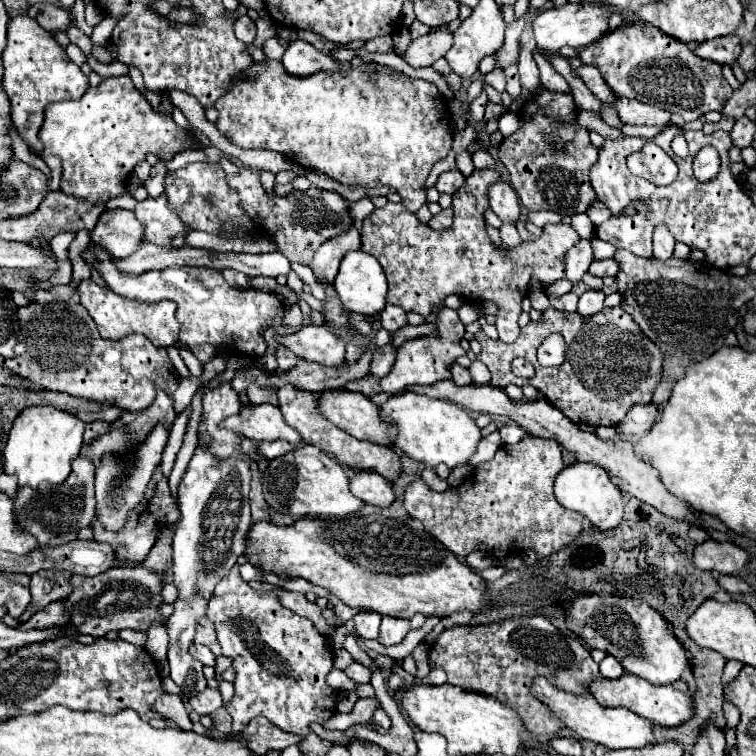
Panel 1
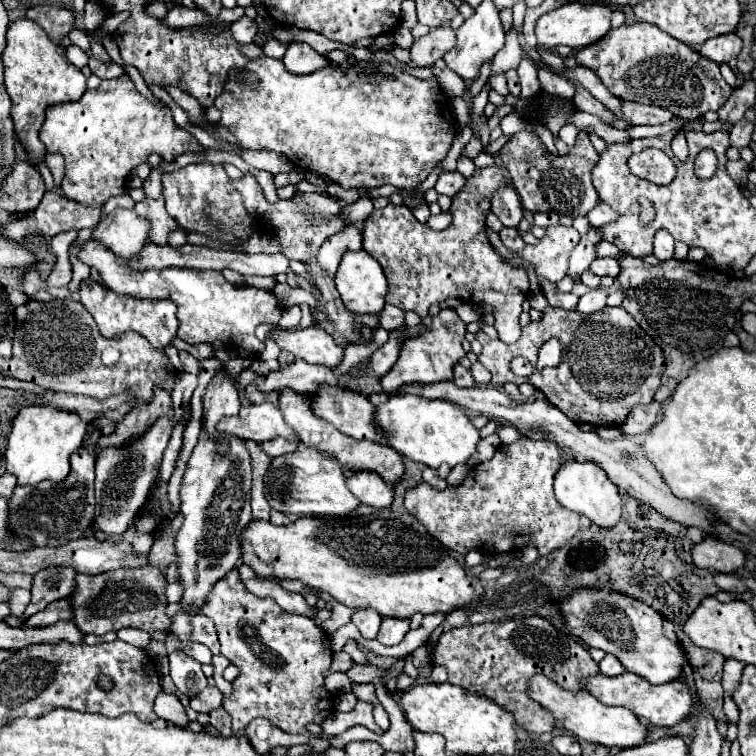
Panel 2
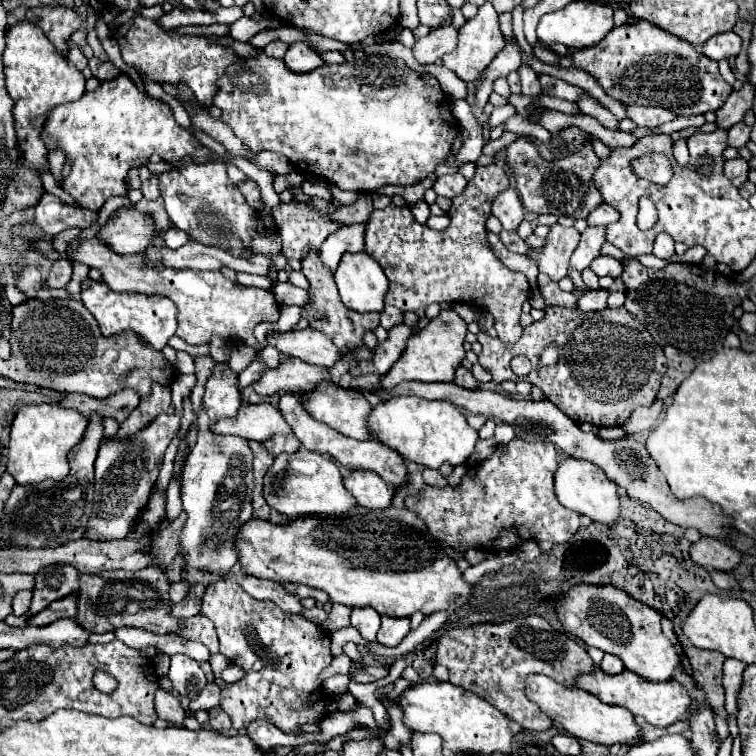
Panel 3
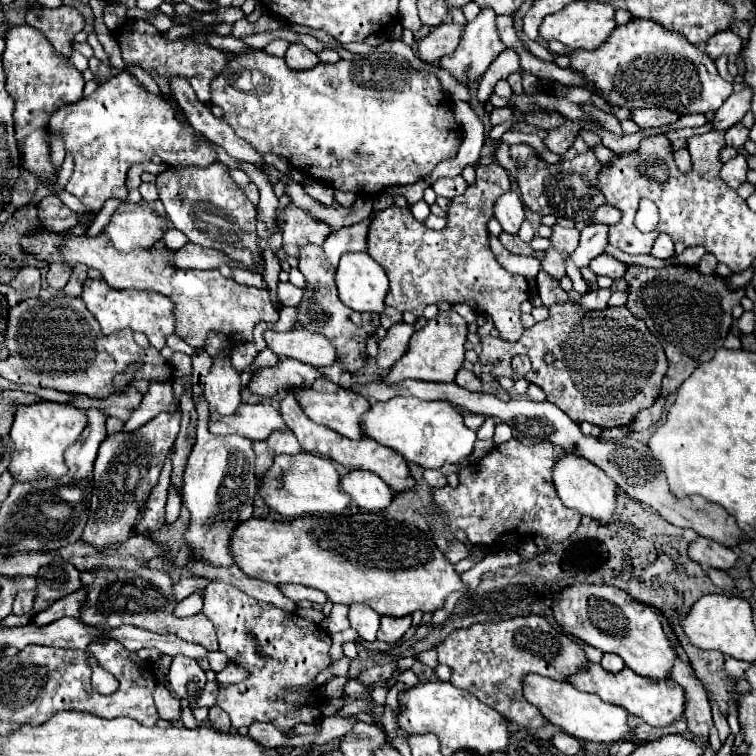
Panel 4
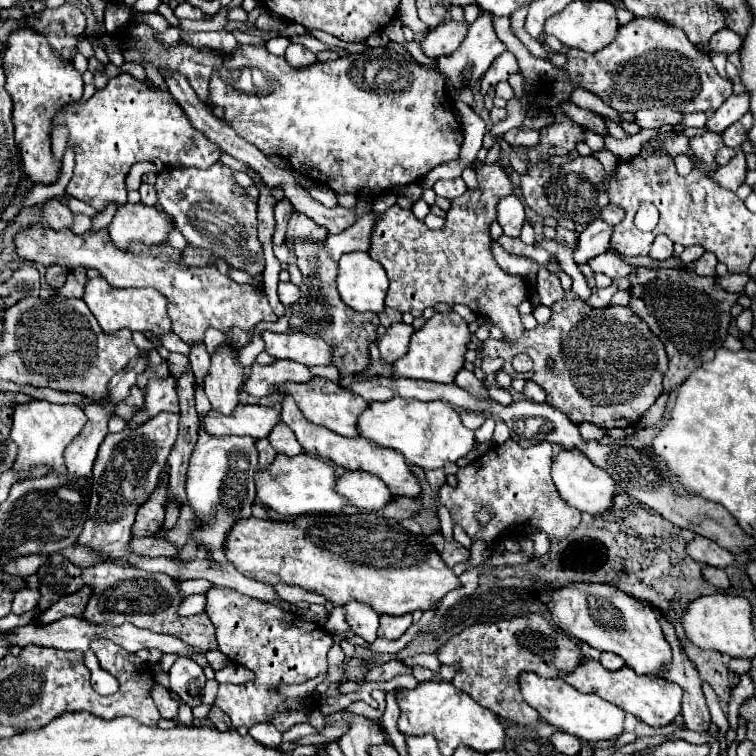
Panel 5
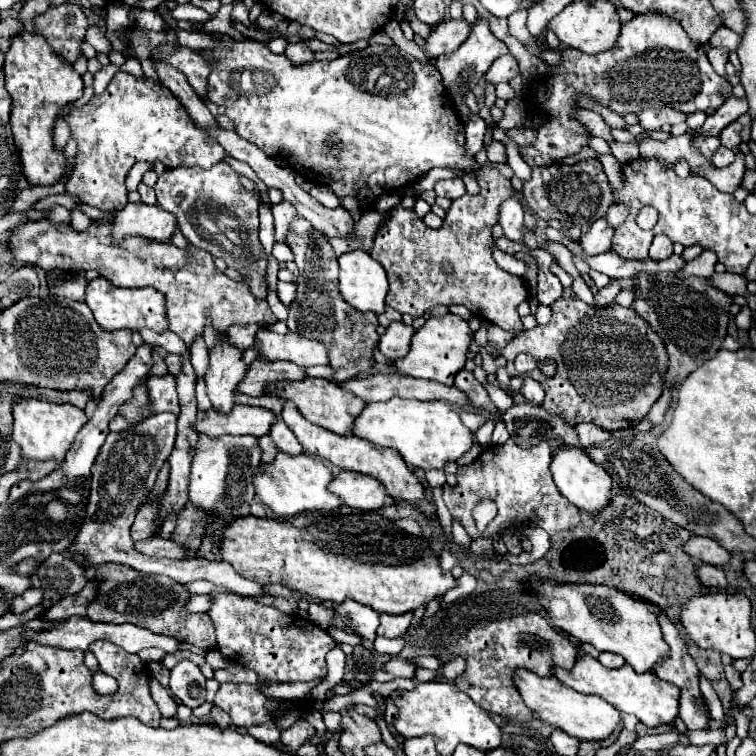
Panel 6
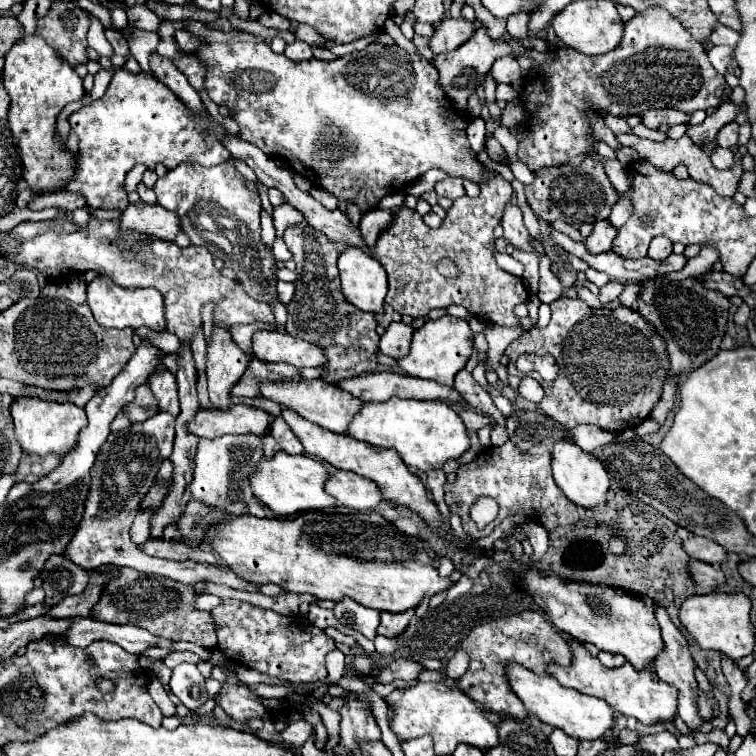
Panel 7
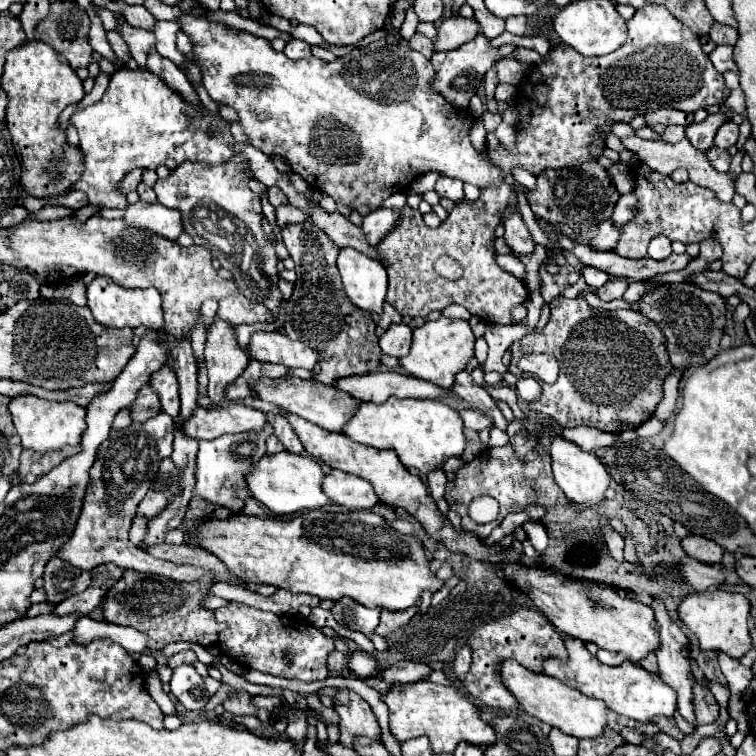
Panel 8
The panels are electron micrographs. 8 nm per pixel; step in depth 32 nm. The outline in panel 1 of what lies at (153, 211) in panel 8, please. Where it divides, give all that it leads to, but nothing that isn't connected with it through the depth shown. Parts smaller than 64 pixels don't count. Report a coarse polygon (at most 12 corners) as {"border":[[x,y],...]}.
{"border":[[132,210],[102,212],[90,242],[116,258],[138,250],[142,228]]}

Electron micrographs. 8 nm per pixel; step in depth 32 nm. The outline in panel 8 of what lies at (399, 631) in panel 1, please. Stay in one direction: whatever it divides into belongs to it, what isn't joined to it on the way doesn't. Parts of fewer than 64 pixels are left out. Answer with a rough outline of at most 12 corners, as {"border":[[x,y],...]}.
{"border":[[418,608],[382,612],[376,634],[390,636],[406,626]]}

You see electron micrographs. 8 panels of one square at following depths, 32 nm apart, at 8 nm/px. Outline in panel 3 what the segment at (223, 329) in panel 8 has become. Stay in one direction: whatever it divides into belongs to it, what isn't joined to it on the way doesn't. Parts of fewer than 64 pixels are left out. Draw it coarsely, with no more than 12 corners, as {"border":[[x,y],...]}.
{"border":[[218,364],[208,378],[204,408],[210,426],[240,408],[238,376]]}

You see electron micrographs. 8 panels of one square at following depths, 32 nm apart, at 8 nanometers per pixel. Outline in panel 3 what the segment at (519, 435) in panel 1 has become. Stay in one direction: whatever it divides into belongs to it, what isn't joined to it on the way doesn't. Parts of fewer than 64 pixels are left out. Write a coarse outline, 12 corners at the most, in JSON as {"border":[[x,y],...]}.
{"border":[[498,424],[494,436],[498,442],[516,438],[510,424]]}

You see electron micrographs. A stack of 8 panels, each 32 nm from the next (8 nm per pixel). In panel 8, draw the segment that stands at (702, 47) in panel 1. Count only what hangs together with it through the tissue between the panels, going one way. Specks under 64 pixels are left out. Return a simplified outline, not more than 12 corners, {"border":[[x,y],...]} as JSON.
{"border":[[714,24],[710,40],[714,44],[734,46],[738,30]]}

